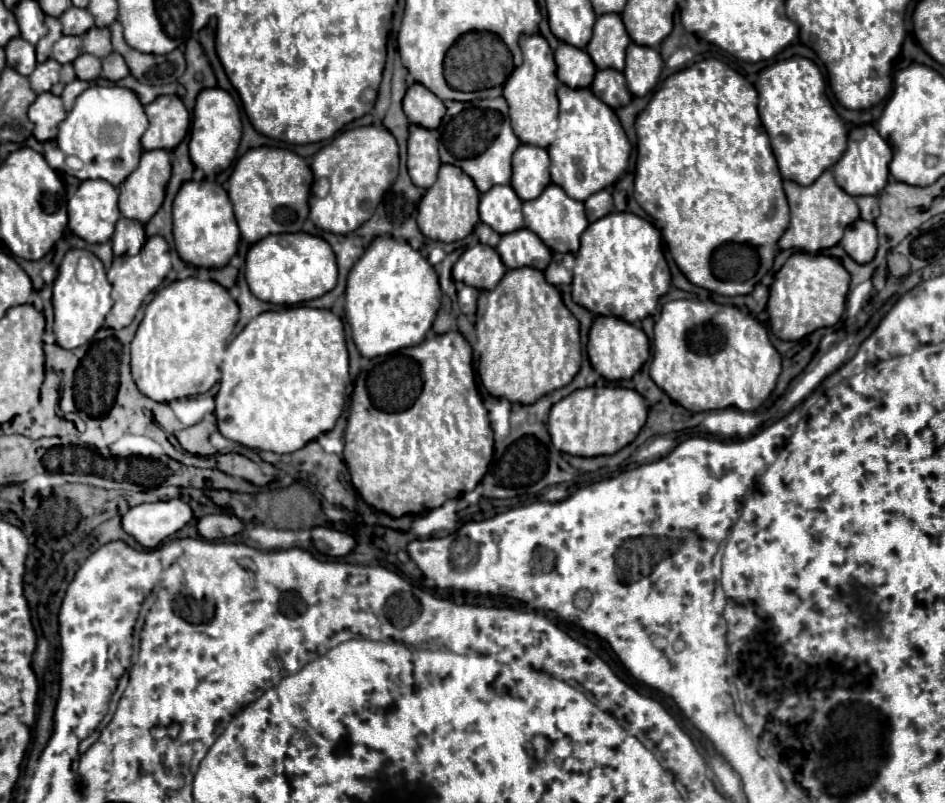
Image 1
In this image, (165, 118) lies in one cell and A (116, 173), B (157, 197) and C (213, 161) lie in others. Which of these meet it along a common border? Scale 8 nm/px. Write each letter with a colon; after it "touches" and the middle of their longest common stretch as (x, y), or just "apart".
A: touches (145, 129)
B: touches (157, 148)
C: touches (190, 126)

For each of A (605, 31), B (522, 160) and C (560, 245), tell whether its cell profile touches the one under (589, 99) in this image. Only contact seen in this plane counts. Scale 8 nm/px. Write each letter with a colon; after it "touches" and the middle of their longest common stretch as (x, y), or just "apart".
A: apart
B: touches (549, 167)
C: touches (566, 192)

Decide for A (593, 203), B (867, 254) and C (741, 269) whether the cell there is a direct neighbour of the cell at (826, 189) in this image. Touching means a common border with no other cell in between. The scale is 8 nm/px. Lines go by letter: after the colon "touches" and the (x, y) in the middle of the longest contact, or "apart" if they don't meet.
A: apart
B: touches (846, 228)
C: touches (786, 199)

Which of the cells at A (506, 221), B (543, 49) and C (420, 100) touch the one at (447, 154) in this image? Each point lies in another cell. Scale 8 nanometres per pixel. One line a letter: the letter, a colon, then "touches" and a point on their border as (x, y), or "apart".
A: touches (496, 184)
B: touches (510, 120)
C: touches (443, 115)

